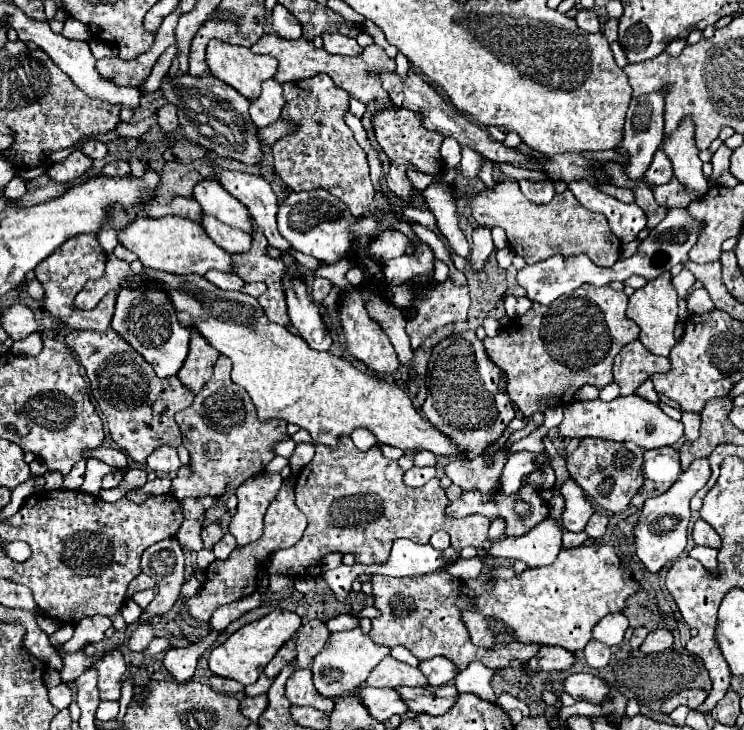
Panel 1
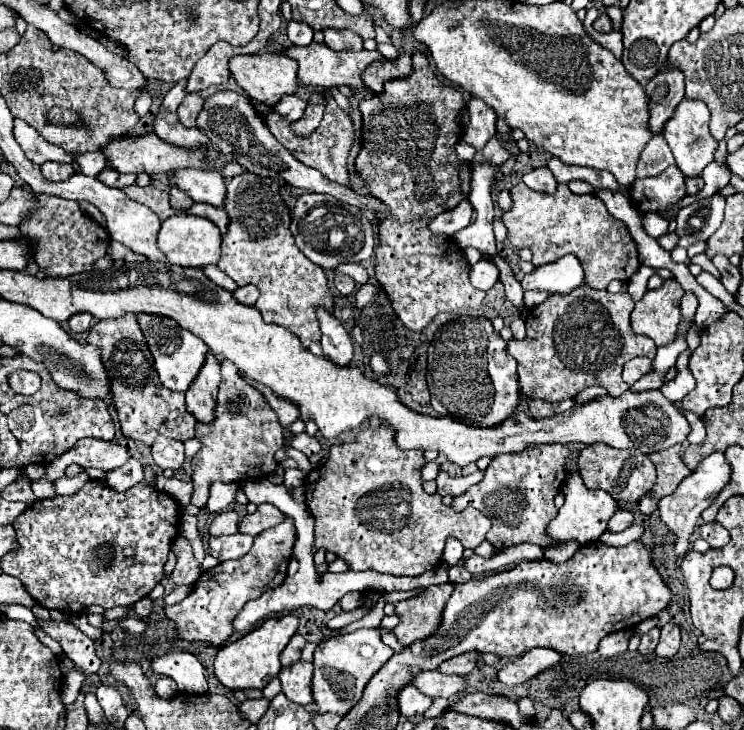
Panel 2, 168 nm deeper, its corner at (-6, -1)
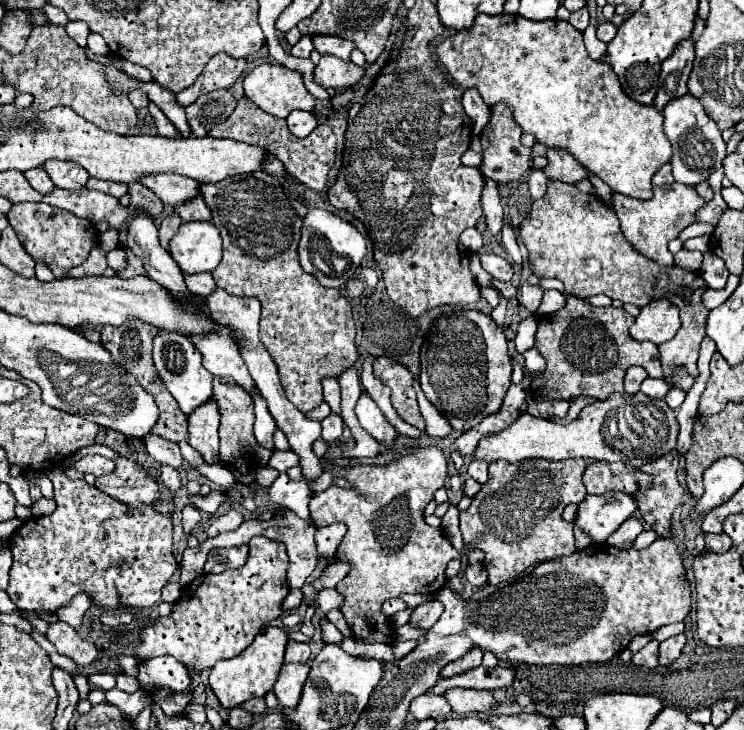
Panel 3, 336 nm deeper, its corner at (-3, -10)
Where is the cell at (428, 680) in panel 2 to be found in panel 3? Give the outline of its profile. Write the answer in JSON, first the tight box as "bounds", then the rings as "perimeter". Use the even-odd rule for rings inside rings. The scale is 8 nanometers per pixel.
{"bounds":[443,690,497,714],"perimeter":[[[447,690],[443,698],[447,698],[451,710],[457,714],[487,712],[497,702],[489,690]]]}

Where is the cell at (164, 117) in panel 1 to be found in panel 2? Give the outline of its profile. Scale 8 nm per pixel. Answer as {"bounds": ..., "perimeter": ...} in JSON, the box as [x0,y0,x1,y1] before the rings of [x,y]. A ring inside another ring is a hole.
{"bounds":[178,93,206,127],"perimeter":[[[188,93],[188,95],[184,97],[184,101],[182,101],[180,107],[178,107],[178,117],[182,119],[182,125],[186,125],[186,127],[196,127],[196,117],[198,117],[198,113],[202,111],[204,101],[206,101],[206,97],[202,97],[202,95],[198,95],[198,93]]]}

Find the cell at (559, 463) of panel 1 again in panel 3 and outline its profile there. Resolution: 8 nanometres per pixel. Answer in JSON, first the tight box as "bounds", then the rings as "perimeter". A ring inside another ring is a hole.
{"bounds":[531,296,663,402],"perimeter":[[[567,296],[567,304],[561,310],[539,318],[535,348],[547,366],[531,378],[531,394],[567,402],[577,396],[605,400],[613,392],[623,392],[623,376],[629,366],[643,366],[651,378],[663,378],[657,346],[633,340],[629,334],[633,322],[635,318],[623,308],[595,308],[583,298]]]}

